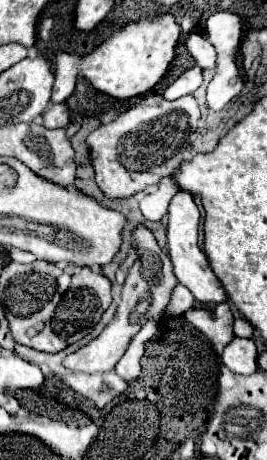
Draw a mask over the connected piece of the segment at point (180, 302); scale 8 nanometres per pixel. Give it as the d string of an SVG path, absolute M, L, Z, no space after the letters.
M177 285L173 289L173 295L171 295L171 301L169 301L169 307L165 309L165 315L169 317L181 317L185 311L197 307L199 303L193 299L193 295L189 295L189 291L183 287L183 285Z

